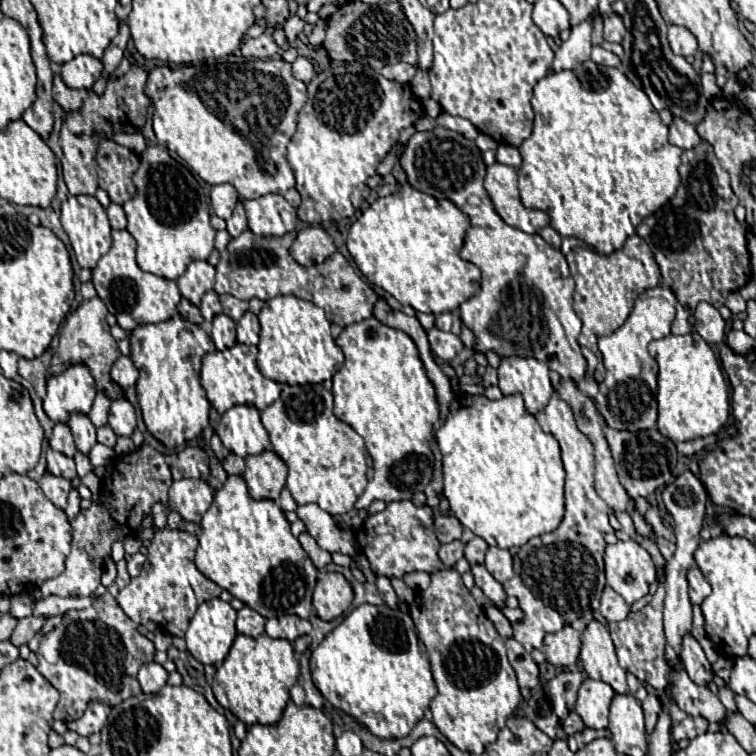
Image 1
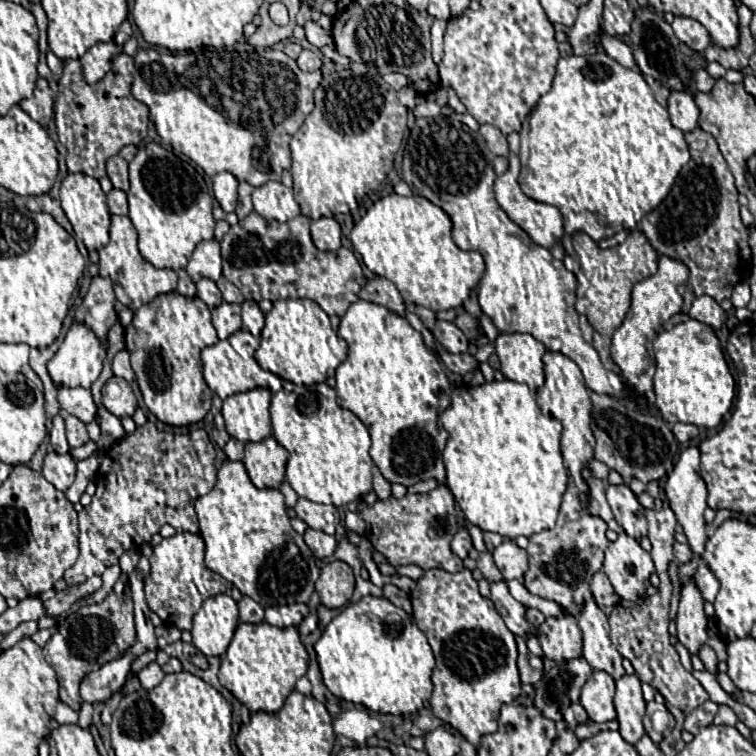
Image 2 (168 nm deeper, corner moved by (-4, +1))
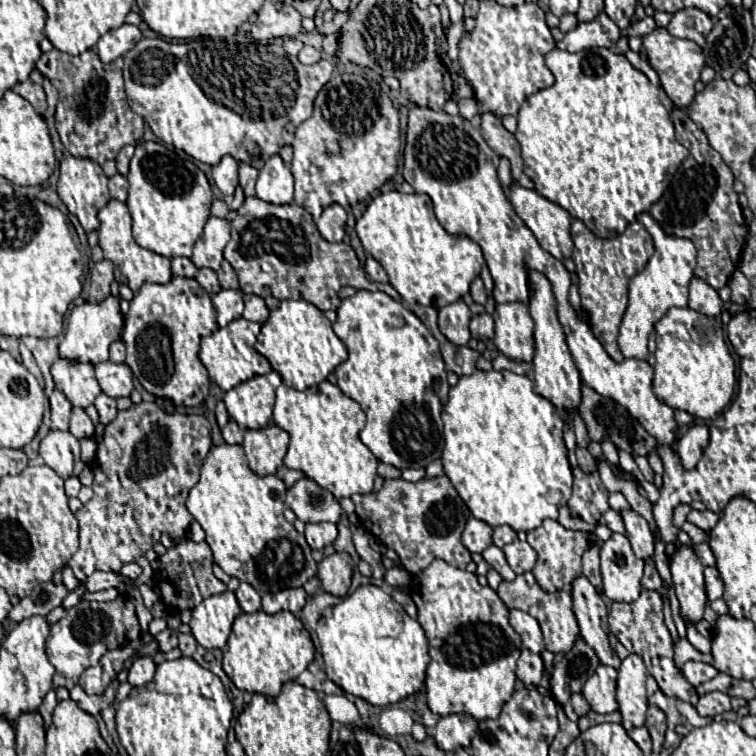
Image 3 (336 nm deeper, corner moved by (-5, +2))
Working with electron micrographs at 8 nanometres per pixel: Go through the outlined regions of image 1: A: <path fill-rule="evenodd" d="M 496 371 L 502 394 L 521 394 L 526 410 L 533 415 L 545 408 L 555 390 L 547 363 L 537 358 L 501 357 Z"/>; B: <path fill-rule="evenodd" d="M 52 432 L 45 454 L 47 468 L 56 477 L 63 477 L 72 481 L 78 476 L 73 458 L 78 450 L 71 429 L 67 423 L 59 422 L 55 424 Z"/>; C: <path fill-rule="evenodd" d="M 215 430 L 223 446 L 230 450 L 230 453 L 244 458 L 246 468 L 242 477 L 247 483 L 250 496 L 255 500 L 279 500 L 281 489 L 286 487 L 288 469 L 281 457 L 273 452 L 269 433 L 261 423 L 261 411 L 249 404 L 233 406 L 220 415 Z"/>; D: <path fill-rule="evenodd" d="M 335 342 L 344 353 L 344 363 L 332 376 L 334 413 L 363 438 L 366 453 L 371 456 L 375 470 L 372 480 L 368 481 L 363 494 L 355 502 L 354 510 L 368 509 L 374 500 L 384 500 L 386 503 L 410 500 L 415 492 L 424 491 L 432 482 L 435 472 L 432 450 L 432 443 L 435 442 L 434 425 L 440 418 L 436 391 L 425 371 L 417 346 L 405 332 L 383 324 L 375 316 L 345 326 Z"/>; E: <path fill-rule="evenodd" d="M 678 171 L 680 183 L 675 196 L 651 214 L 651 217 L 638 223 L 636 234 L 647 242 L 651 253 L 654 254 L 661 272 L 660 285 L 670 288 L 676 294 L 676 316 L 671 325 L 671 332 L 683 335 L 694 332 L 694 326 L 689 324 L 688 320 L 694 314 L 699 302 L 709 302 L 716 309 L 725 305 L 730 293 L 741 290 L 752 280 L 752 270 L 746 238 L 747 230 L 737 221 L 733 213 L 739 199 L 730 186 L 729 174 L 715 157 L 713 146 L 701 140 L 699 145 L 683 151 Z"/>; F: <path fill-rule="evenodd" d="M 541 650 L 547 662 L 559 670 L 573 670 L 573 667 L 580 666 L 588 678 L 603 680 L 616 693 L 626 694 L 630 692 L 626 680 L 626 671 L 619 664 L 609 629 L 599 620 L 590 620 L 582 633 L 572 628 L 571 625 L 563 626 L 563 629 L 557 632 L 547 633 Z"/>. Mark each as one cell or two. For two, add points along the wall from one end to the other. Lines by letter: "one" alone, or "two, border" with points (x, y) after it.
A: one
B: two, border (48, 445), (60, 453), (72, 457)
C: two, border (271, 449), (263, 449), (259, 453), (247, 455), (244, 458)
D: one
E: one
F: two, border (581, 633), (580, 649), (579, 665)

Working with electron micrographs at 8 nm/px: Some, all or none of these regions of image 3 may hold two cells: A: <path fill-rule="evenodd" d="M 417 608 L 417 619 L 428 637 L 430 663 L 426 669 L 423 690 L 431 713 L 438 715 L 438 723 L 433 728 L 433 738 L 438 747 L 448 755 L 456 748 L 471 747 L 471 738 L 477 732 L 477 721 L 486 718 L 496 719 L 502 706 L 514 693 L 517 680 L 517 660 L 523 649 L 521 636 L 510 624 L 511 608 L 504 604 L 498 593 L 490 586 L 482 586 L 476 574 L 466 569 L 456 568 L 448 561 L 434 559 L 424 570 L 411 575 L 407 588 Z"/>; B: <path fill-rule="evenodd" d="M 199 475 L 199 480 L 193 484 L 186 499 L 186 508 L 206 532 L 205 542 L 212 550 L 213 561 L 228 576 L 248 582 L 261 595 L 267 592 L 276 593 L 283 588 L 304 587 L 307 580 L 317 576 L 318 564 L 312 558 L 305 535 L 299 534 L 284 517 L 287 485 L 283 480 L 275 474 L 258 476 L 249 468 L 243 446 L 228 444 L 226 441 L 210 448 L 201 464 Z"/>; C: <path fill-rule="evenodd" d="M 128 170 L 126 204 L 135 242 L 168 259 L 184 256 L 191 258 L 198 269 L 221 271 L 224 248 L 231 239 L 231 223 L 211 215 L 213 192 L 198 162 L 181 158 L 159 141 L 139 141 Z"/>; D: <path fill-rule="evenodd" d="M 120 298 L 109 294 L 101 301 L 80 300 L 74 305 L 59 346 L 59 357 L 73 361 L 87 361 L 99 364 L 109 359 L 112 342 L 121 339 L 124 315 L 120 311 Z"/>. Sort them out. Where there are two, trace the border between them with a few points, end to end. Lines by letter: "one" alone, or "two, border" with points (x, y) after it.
A: two, border (439, 717), (448, 713), (464, 712), (468, 713), (476, 721)
B: one
C: two, border (210, 214), (204, 221), (200, 235), (194, 242), (191, 257)
D: one

